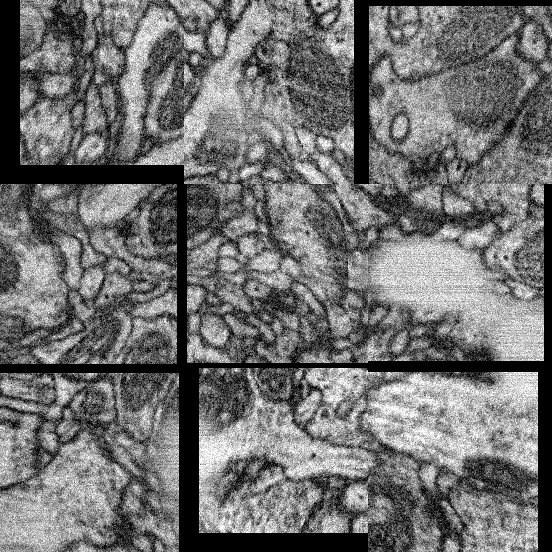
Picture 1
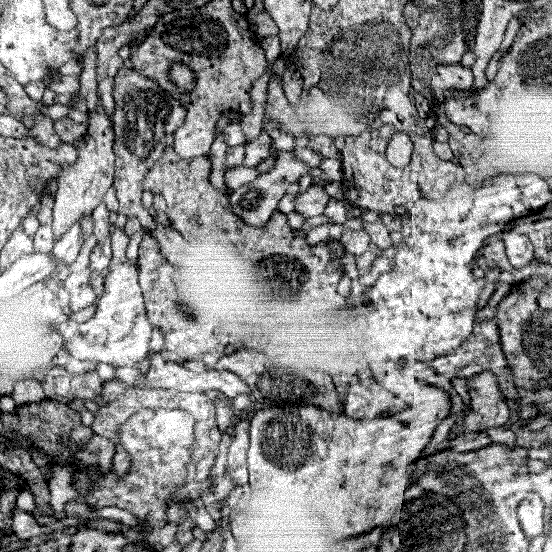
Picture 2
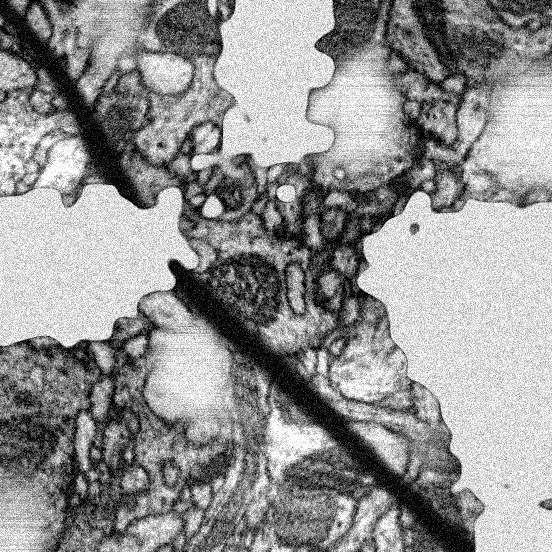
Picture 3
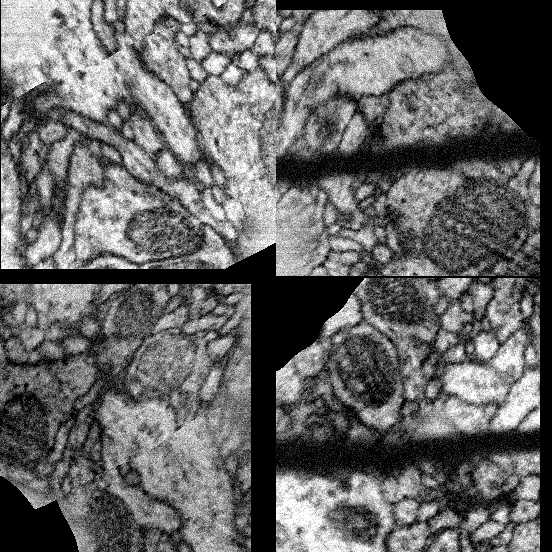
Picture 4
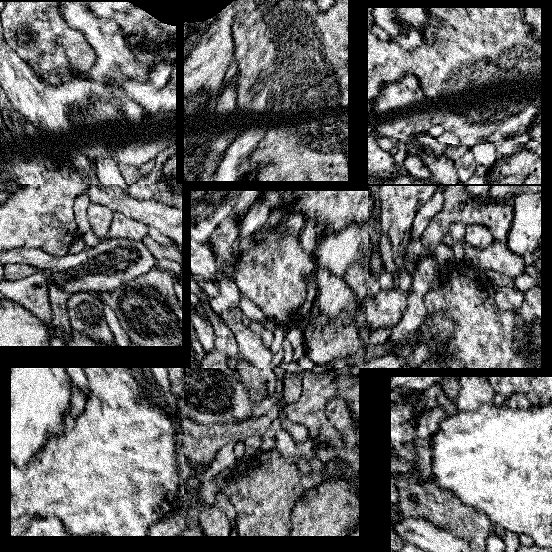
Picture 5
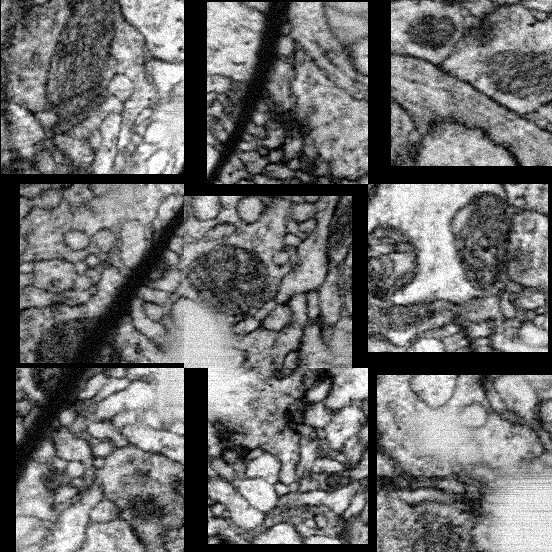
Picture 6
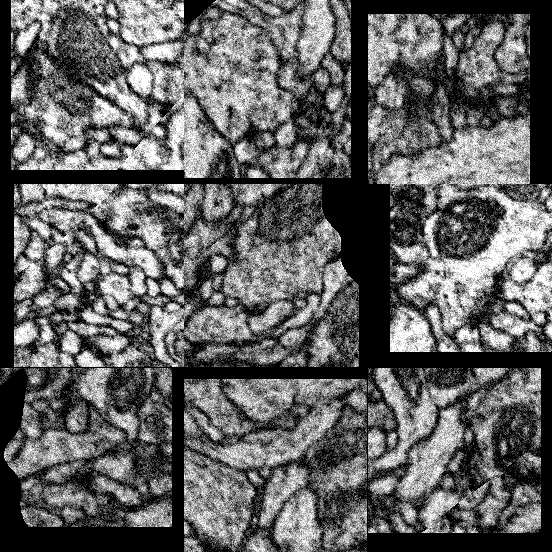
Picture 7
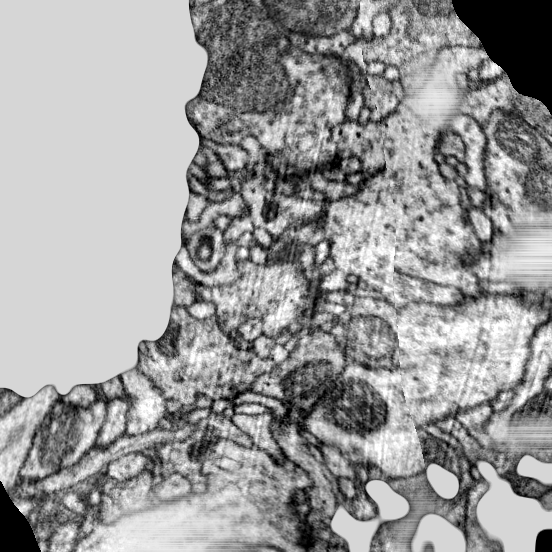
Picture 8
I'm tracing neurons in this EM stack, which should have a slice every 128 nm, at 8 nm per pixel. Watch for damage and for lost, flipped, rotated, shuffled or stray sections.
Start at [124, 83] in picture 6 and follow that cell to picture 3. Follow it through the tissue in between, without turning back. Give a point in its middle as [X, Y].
[455, 83]

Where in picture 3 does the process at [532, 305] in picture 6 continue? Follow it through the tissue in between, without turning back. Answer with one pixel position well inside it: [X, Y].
[256, 512]

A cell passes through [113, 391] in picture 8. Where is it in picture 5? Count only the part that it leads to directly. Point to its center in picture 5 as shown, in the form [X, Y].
[122, 226]

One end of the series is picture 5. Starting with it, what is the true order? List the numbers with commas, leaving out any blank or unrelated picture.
5, 1, 7, 4, 8, 2, 3, 6

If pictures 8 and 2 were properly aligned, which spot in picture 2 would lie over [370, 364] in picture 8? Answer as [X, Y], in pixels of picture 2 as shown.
[318, 413]

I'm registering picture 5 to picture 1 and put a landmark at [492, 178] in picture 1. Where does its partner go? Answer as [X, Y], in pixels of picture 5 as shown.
[521, 160]

